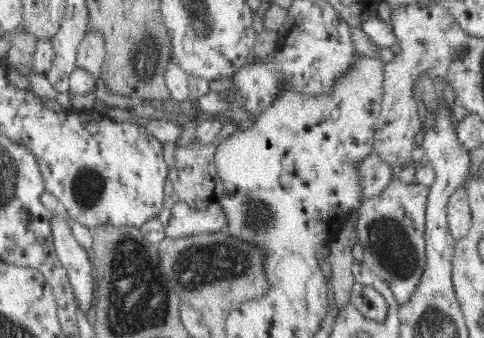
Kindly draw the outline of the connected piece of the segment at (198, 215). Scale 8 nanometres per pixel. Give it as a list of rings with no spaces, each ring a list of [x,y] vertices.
[[[181,201],[174,203],[167,212],[164,235],[170,239],[177,239],[191,234],[224,231],[225,227],[226,217],[218,203],[193,208]]]

